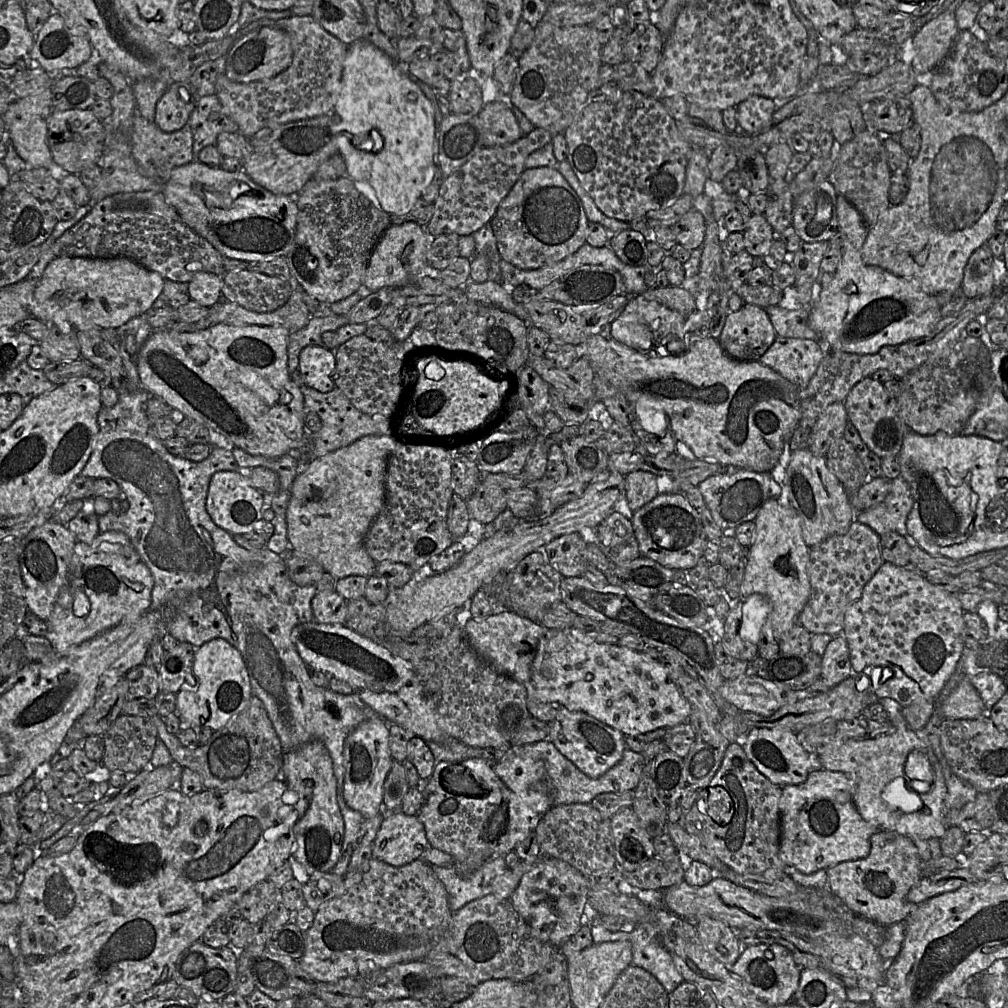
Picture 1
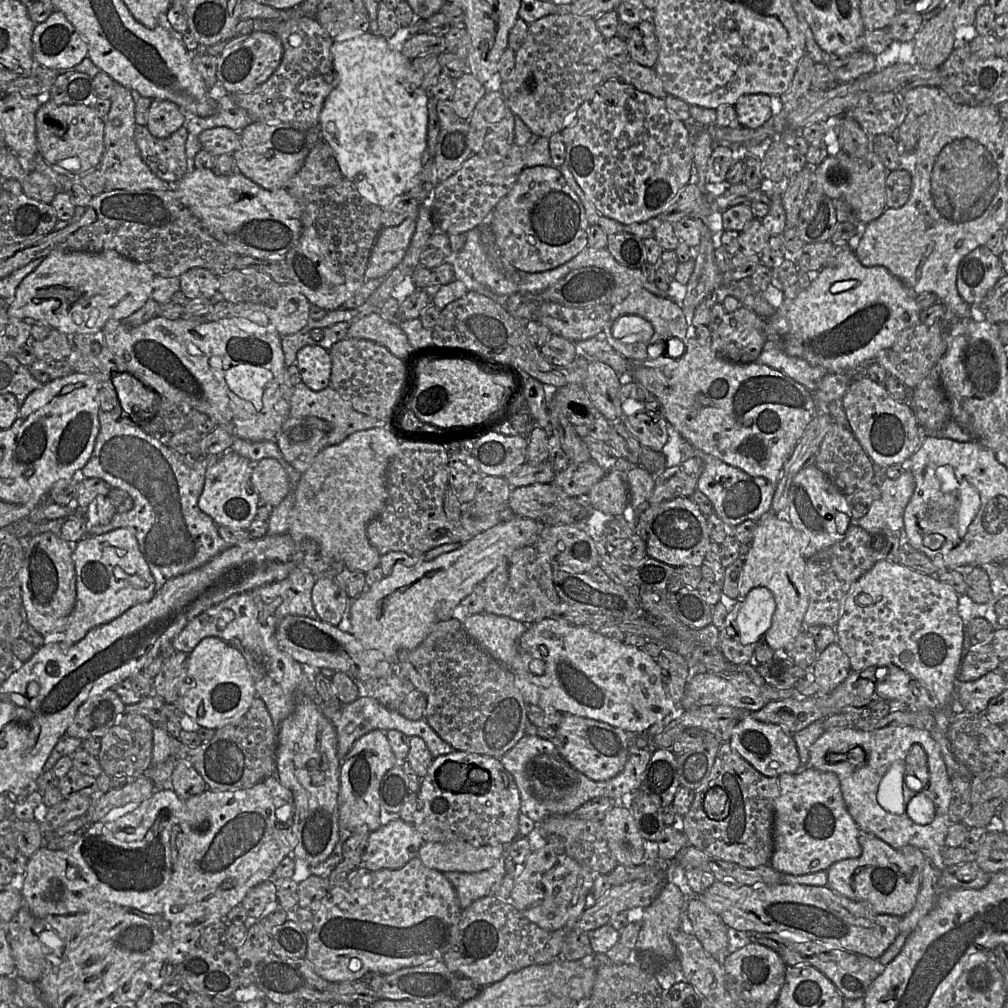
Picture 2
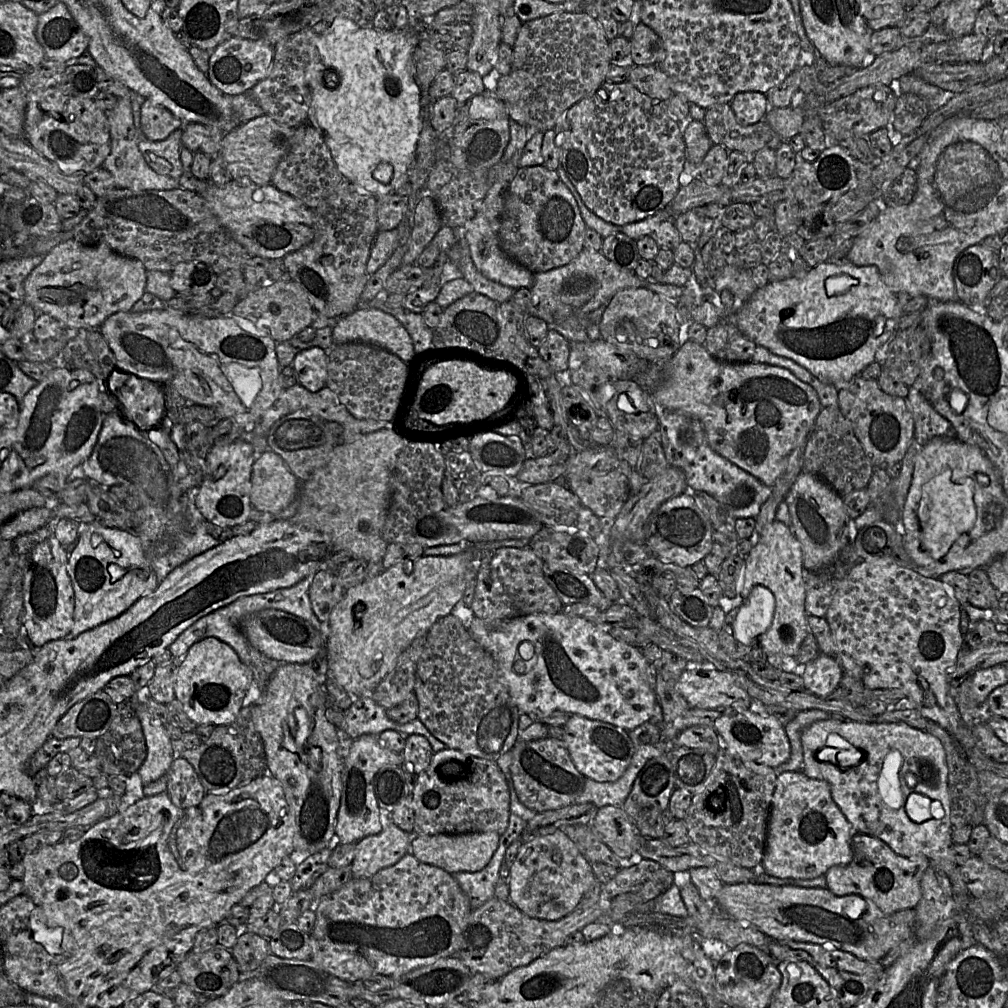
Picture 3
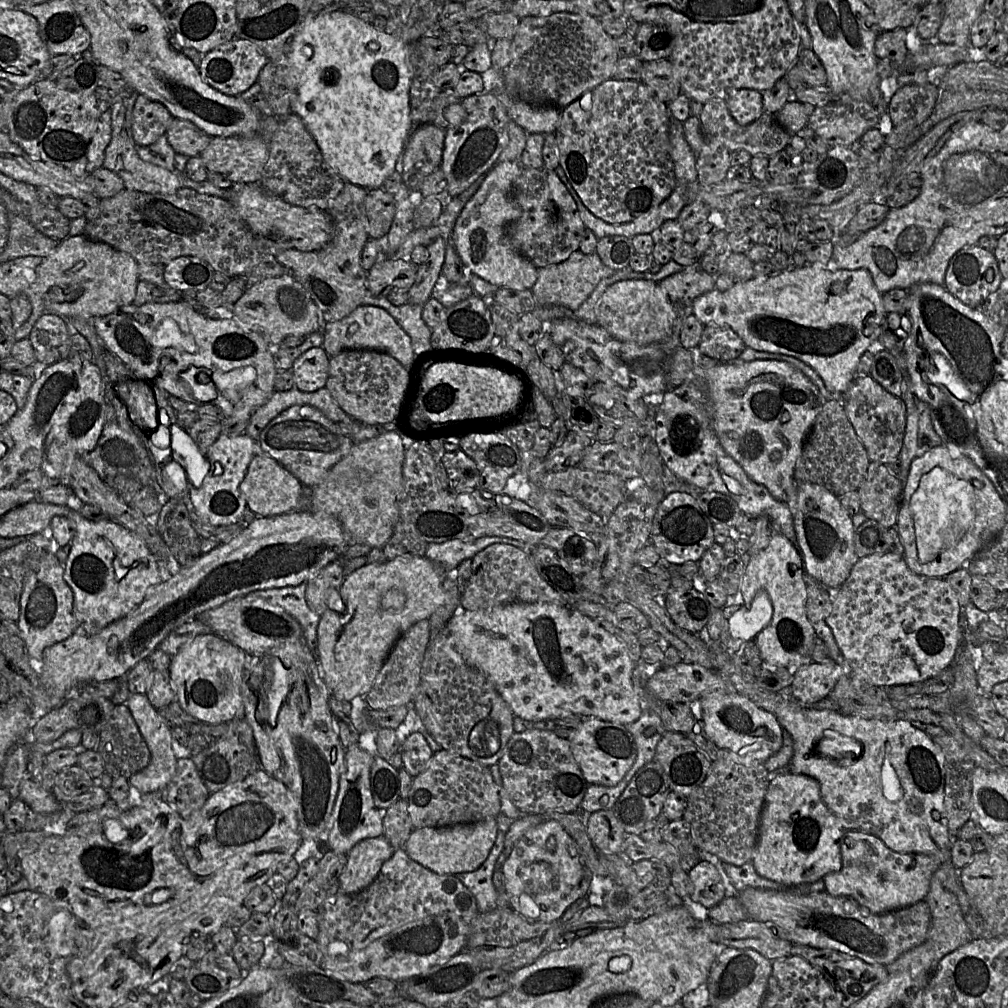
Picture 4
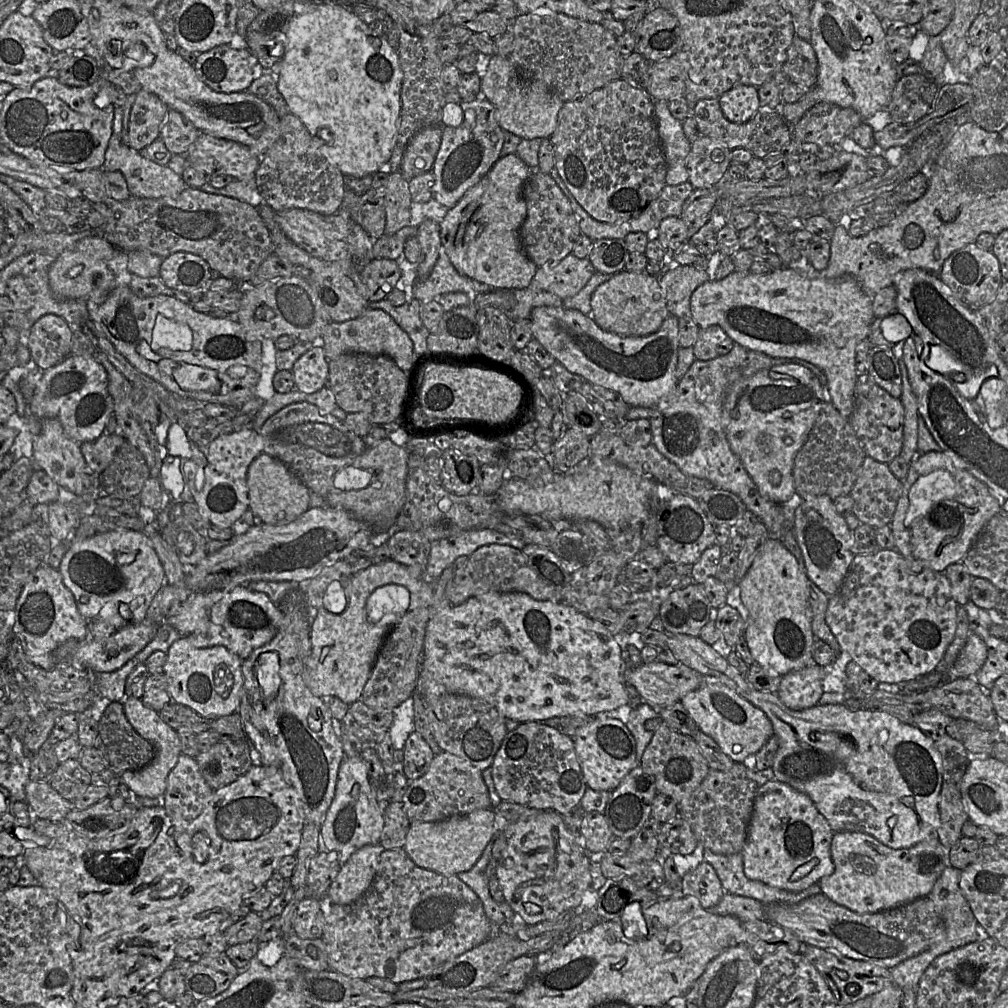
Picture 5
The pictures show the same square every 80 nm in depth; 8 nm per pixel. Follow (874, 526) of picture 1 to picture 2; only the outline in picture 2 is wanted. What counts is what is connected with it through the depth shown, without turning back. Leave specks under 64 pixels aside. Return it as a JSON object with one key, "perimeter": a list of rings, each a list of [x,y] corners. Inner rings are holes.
{"perimeter":[[[906,468],[899,477],[885,477],[877,483],[880,496],[872,502],[868,512],[856,520],[856,525],[869,533],[880,529],[901,531],[904,510],[914,491],[913,474]]]}

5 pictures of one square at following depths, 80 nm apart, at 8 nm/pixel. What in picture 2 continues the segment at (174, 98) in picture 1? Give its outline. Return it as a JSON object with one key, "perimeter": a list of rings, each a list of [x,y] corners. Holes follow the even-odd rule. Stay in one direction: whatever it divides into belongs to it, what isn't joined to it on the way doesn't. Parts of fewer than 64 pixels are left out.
{"perimeter":[[[152,100],[148,111],[147,128],[156,138],[168,138],[186,121],[186,113],[168,100]]]}

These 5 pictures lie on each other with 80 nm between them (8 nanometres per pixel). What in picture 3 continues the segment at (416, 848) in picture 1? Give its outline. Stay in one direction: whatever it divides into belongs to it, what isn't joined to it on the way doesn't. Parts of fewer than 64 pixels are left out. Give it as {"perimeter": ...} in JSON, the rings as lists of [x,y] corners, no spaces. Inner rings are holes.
{"perimeter":[[[394,823],[383,831],[369,835],[356,843],[356,852],[351,864],[354,878],[370,878],[380,870],[395,865],[410,852],[412,834]]]}

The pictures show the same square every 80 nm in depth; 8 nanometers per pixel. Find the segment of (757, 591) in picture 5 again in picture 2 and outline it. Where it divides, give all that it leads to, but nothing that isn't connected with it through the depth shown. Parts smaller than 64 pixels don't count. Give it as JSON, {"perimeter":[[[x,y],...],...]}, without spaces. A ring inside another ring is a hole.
{"perimeter":[[[769,512],[757,524],[750,550],[742,569],[739,597],[743,601],[751,589],[765,587],[775,599],[775,612],[772,624],[764,634],[763,640],[775,651],[784,649],[805,629],[804,616],[808,608],[808,593],[805,585],[807,559],[802,554],[801,536],[790,521]]]}

